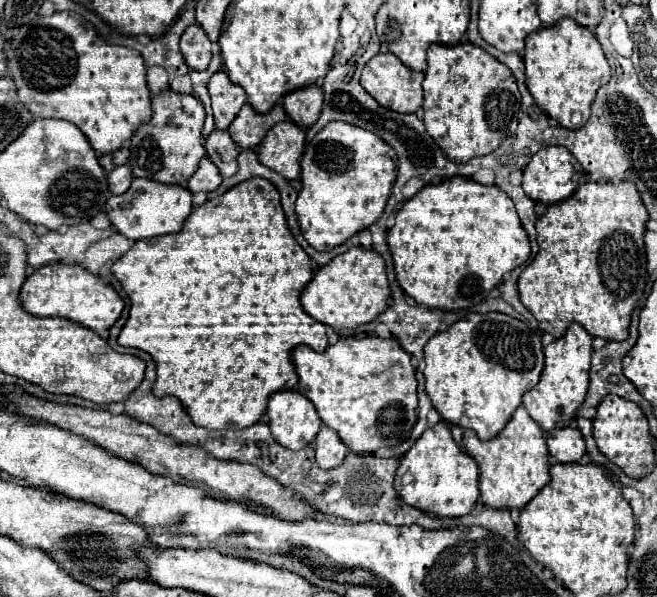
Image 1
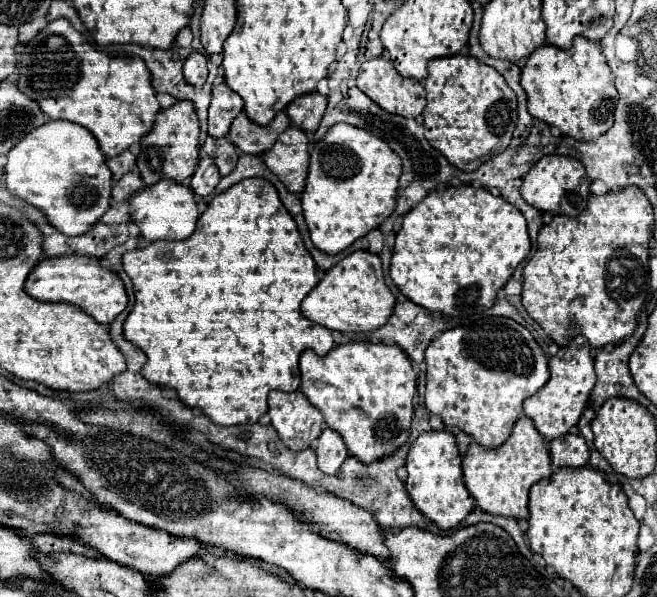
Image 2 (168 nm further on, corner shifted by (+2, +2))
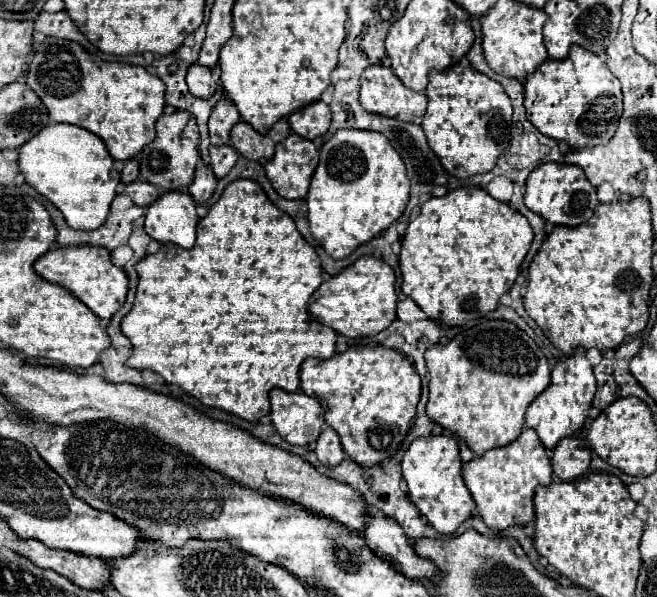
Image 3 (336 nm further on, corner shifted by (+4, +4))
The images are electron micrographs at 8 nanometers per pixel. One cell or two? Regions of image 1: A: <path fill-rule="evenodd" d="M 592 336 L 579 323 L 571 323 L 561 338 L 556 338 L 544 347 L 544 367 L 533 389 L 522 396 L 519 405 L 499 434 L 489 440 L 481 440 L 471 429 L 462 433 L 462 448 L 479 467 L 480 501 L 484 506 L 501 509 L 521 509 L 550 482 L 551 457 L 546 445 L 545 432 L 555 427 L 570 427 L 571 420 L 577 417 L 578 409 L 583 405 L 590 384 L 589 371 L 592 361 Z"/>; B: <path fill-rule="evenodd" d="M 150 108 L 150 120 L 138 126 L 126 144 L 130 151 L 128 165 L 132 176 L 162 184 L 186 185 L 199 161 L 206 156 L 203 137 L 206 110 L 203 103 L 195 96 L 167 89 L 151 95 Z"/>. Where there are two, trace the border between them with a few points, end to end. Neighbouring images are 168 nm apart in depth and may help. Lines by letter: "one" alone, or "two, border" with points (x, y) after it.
A: two, border (522, 405), (533, 419), (544, 432)
B: one

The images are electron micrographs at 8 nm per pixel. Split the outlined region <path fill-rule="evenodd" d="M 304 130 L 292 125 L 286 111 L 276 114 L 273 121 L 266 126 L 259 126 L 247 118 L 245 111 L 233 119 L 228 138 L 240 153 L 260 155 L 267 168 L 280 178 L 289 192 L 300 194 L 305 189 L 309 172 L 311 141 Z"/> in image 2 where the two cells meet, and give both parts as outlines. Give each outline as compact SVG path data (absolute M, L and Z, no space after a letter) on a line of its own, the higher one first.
M245 111L233 119L228 138L240 153L262 155L277 141L279 134L291 127L292 123L286 111L276 114L273 121L266 126L259 126L247 118Z
M291 125L279 134L273 148L261 155L267 168L292 194L303 192L309 172L312 144L306 134L298 126Z

